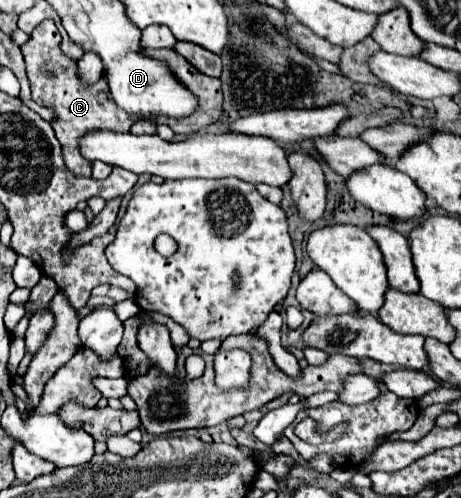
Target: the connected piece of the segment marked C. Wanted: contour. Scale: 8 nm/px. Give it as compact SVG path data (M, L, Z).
M48 18L34 28L34 32L30 34L30 40L22 46L22 56L26 60L26 72L28 72L28 80L32 86L34 102L42 104L46 108L52 108L58 116L52 122L52 128L56 132L58 142L62 144L62 154L64 154L66 166L70 170L74 170L76 174L90 176L92 164L86 162L86 158L82 158L78 154L78 138L82 138L82 134L86 134L86 130L94 130L94 128L128 132L136 120L134 120L134 116L124 112L112 100L108 82L104 76L90 86L78 78L78 64L76 64L76 60L62 54L60 42L62 42L62 36L60 36L54 20Z

